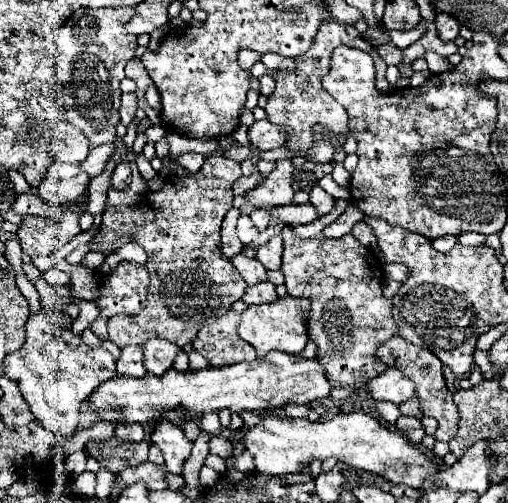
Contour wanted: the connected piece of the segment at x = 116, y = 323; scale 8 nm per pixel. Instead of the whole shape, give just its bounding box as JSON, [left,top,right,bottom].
[91,153,247,349]

